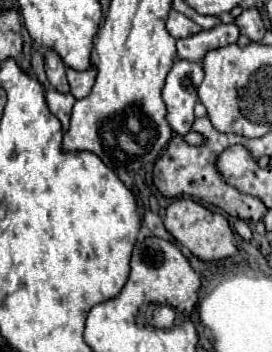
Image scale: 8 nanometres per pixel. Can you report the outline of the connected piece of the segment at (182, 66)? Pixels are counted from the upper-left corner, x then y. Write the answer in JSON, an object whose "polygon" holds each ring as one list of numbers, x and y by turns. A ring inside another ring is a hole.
{"polygon":[[175,60,171,66,165,86,163,86,163,102,167,106,167,122,177,134,187,134,195,120,193,106,197,102,197,88,203,82,203,70,199,62]]}

